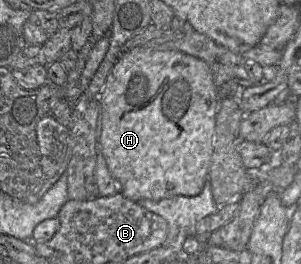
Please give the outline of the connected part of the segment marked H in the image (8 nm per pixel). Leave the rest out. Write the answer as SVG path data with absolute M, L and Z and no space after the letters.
M136 47L121 53L109 72L104 87L98 96L98 119L96 141L107 164L111 176L117 181L120 193L127 199L139 203L142 200L159 201L174 196L192 197L200 194L208 180L213 140L215 134L218 98L210 67L197 57L174 50L157 50L149 47Z

